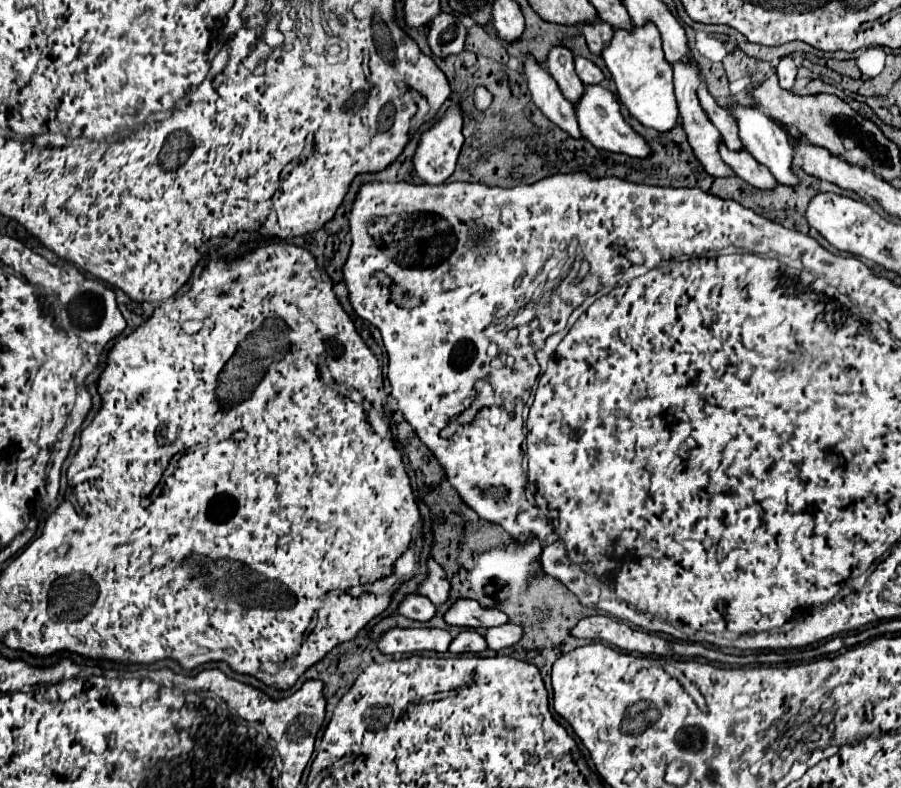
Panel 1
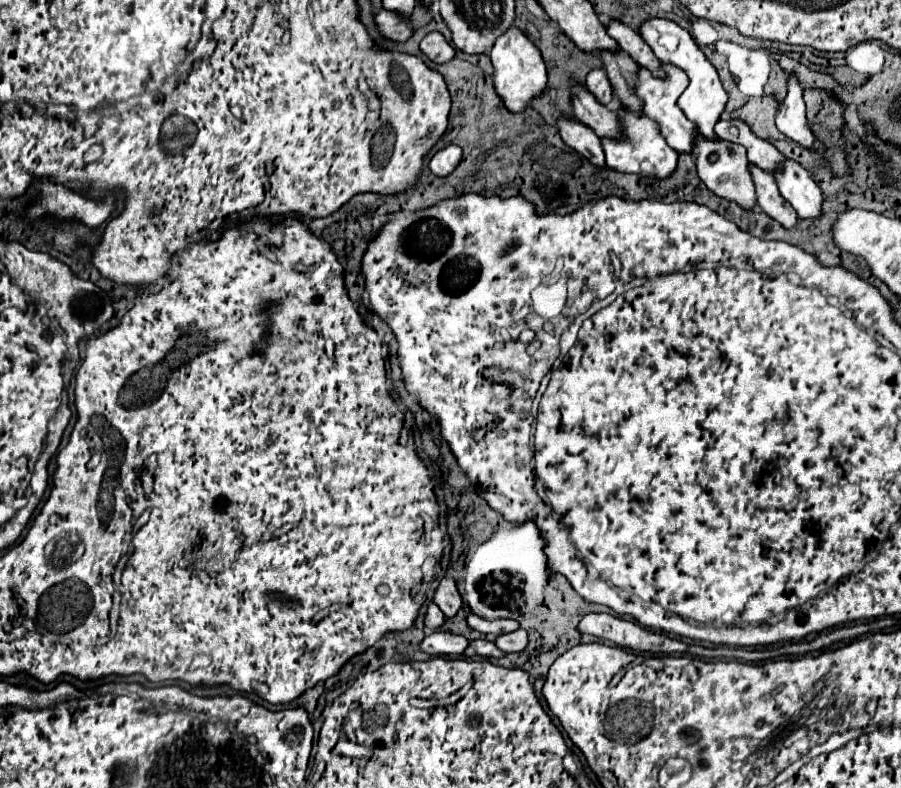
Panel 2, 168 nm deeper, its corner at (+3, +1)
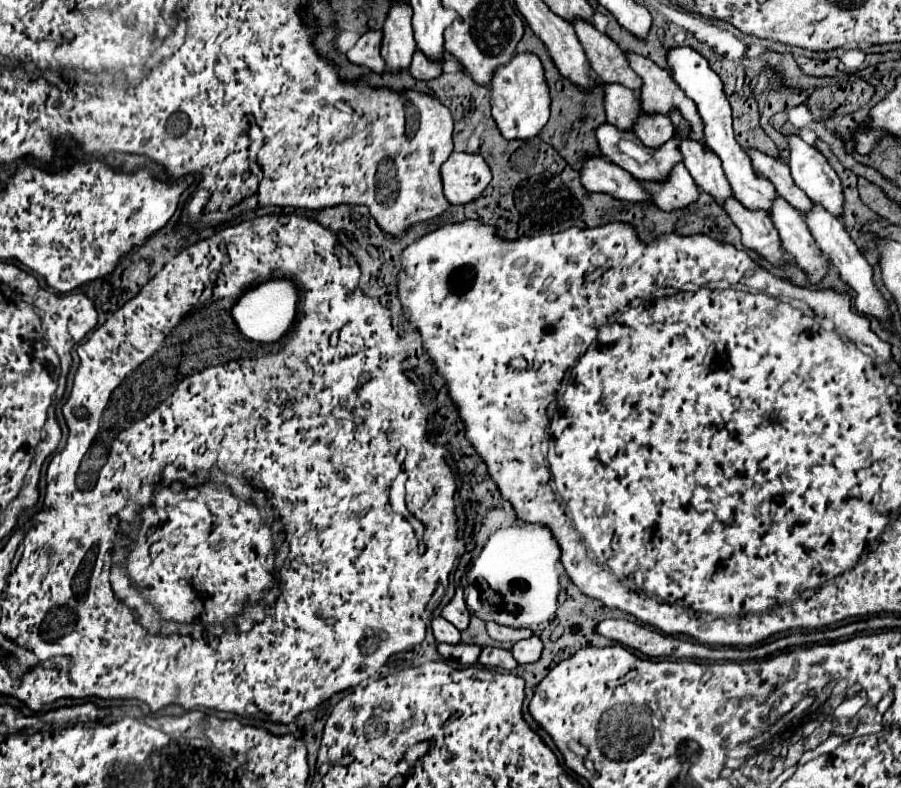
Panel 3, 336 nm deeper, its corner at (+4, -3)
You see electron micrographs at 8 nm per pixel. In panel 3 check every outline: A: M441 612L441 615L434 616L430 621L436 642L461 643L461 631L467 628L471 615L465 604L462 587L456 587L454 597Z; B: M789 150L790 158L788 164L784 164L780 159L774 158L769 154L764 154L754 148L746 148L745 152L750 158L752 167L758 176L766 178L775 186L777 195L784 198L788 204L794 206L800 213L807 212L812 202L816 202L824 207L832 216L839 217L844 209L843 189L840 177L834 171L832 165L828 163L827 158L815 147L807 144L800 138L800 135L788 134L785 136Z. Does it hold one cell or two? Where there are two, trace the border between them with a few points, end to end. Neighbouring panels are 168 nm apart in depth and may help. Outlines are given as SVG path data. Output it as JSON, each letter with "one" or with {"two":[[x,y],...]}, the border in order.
{"A":{"two":[[441,614],[451,623],[461,630]]},"B":{"two":[[788,164],[791,178],[812,201]]}}

